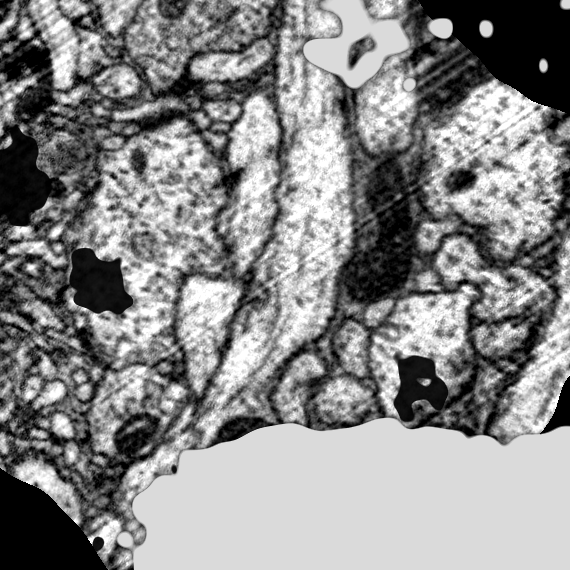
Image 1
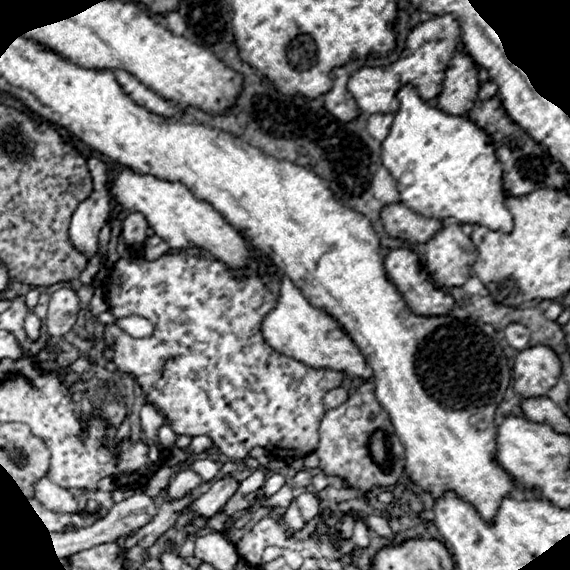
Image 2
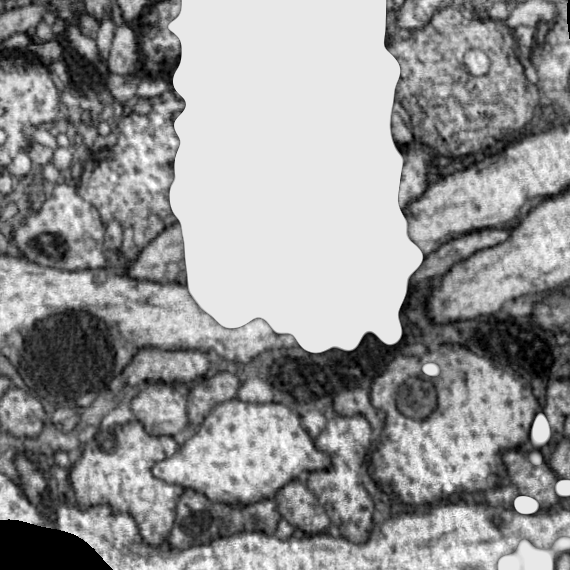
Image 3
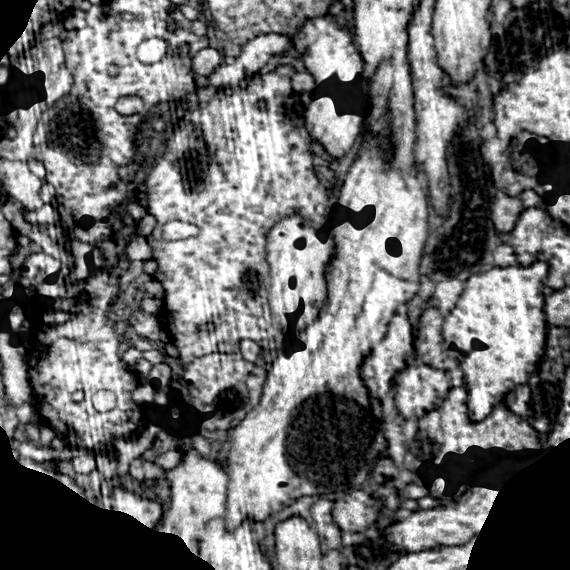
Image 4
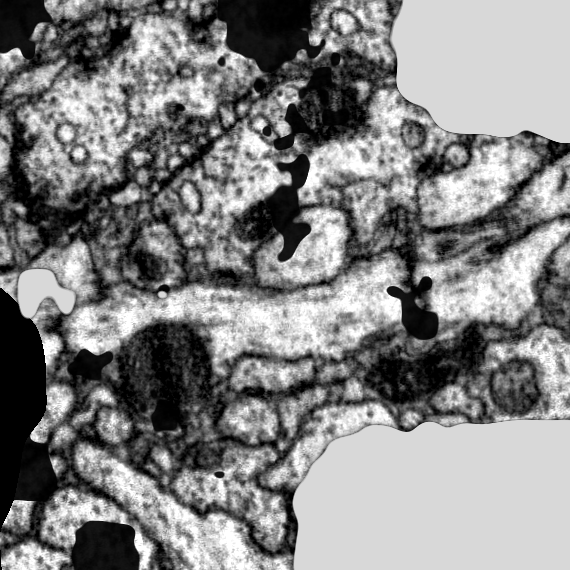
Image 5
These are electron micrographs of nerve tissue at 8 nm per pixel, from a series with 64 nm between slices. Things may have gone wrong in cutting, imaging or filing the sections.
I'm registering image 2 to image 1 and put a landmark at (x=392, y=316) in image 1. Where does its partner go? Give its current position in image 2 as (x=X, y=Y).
(x=393, y=172)

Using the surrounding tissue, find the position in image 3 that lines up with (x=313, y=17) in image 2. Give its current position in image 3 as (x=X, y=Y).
(x=441, y=427)

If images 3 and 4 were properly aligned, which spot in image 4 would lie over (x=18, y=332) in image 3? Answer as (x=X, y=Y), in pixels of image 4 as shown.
(x=286, y=474)

